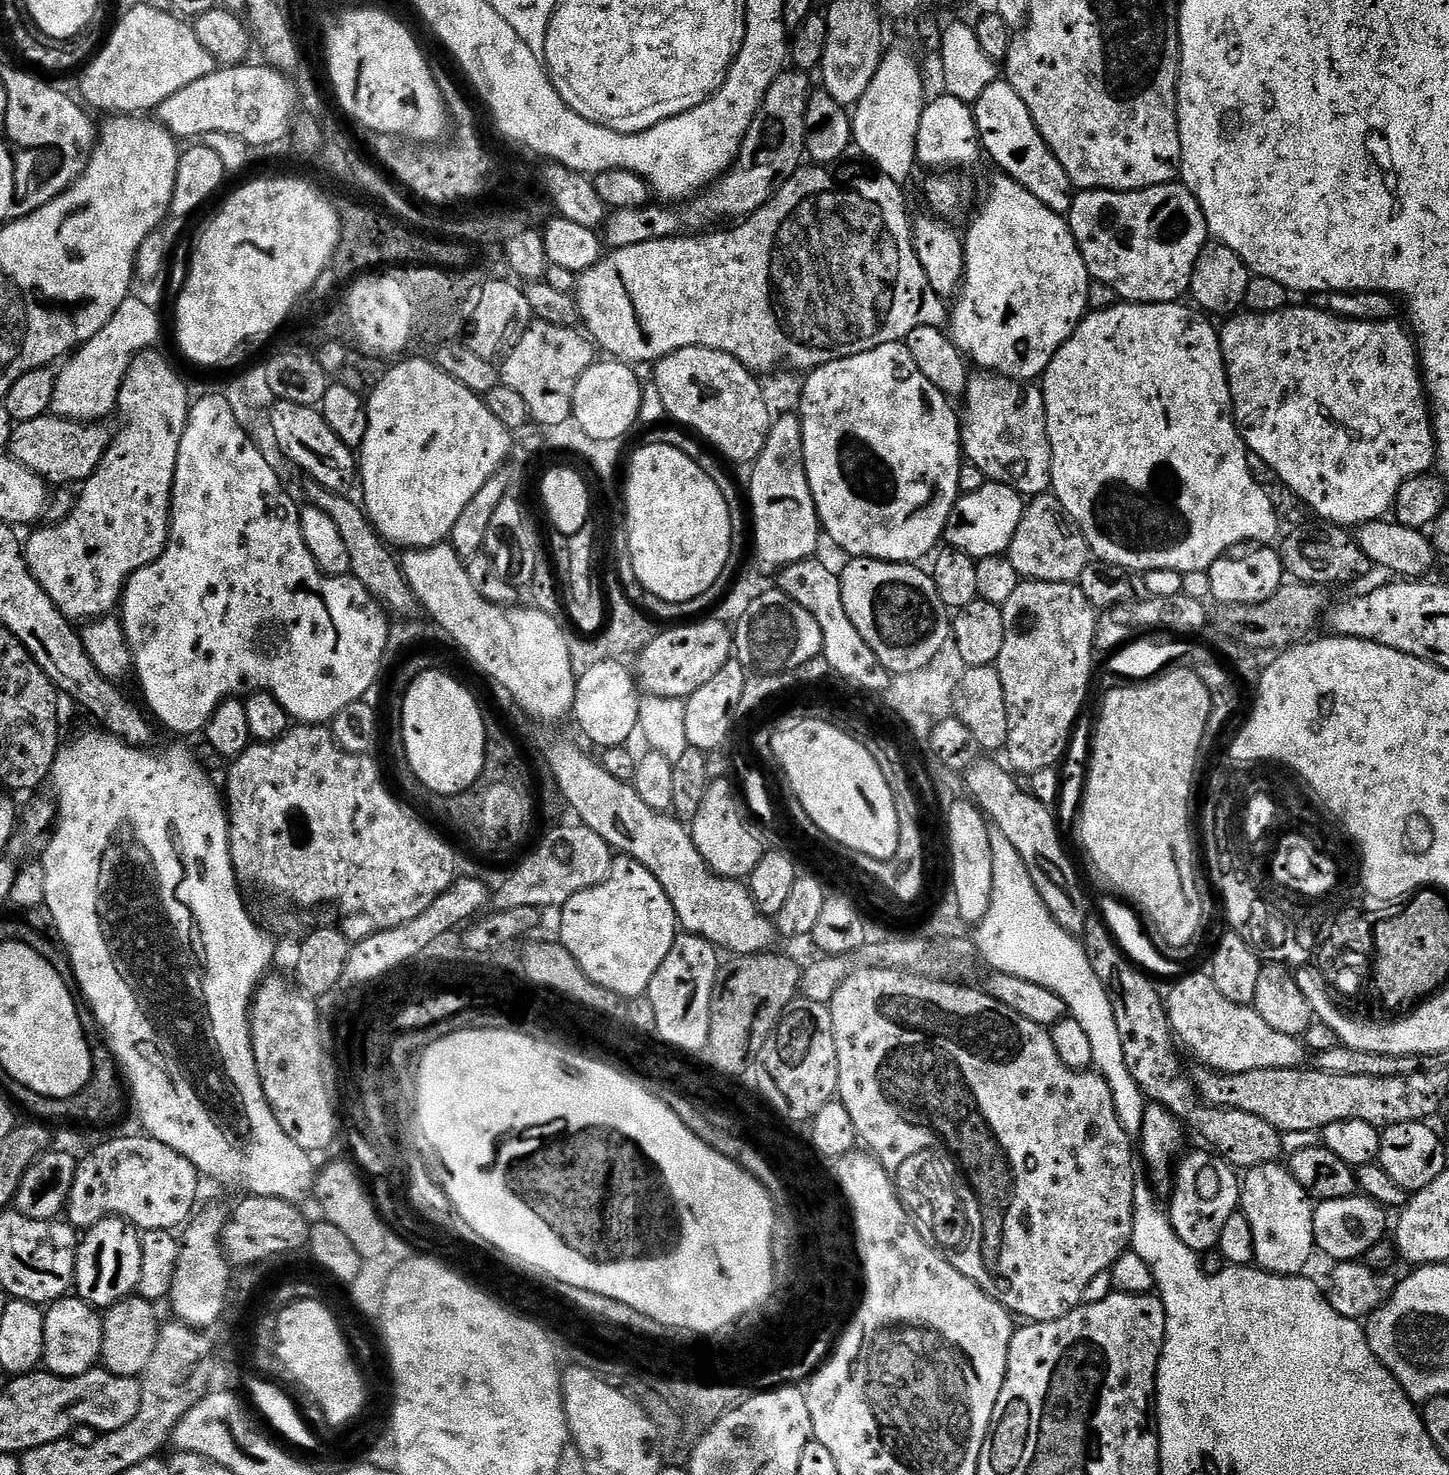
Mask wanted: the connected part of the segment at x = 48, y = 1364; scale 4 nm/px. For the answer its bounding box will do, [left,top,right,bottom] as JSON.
[43,1294,104,1377]

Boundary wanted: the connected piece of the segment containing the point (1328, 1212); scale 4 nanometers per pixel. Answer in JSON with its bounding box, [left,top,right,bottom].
[1314,1194,1390,1262]

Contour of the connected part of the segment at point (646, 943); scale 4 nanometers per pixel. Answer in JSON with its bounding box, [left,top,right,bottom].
[559,854,678,998]

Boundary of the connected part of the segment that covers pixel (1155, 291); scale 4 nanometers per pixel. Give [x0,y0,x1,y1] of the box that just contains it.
[1066,182,1209,304]

